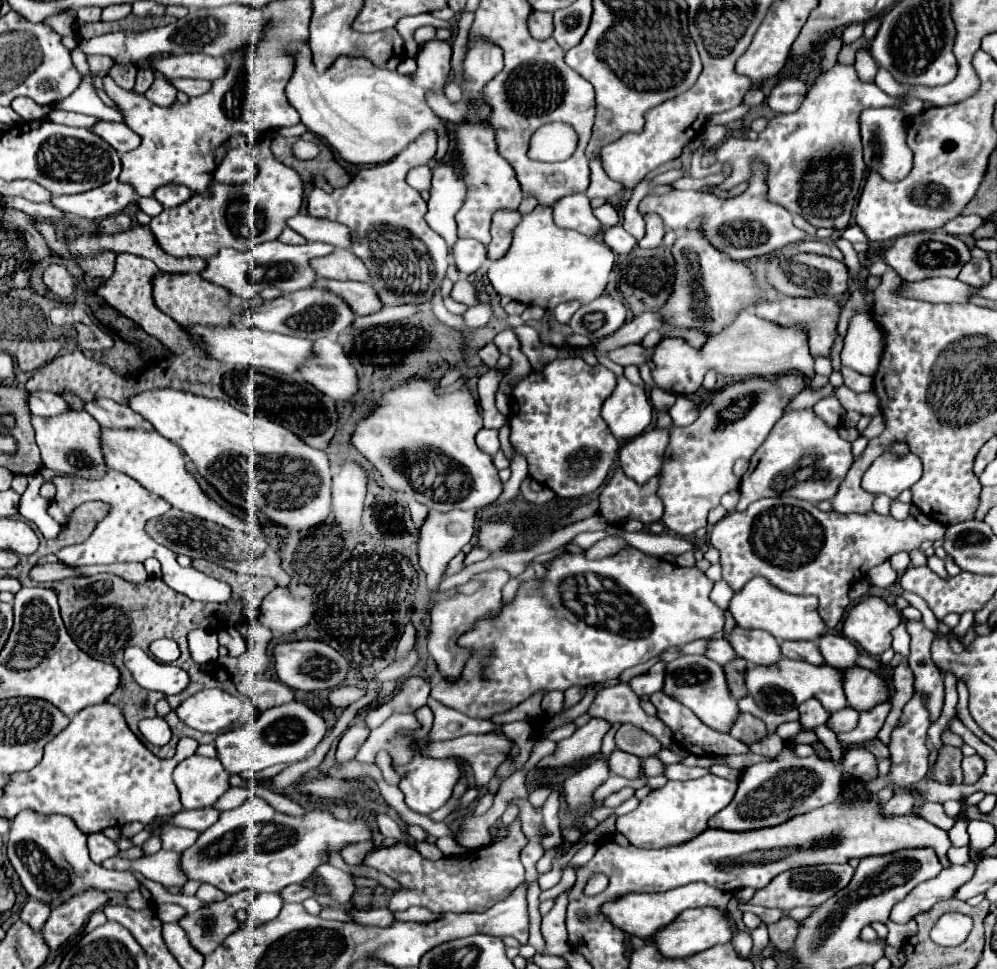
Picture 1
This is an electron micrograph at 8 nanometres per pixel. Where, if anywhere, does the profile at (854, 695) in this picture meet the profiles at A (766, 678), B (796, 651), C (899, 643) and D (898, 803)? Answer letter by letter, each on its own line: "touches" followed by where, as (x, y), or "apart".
A: touches (843, 689)
B: apart
C: apart
D: apart

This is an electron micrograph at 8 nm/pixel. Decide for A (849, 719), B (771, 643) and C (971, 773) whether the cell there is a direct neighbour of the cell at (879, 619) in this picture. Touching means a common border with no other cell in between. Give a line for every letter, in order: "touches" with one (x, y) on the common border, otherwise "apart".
A: apart
B: apart
C: apart

